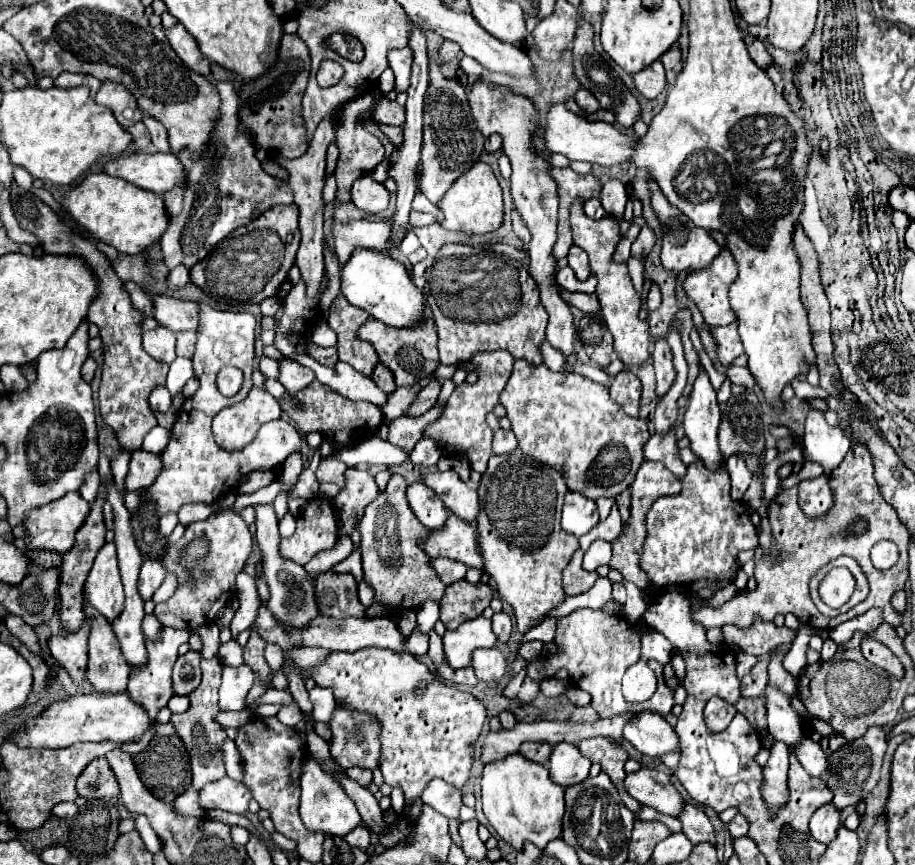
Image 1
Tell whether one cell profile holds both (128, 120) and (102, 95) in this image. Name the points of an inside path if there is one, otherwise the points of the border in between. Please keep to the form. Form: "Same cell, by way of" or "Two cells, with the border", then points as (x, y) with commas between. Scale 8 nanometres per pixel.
Same cell, by way of (124, 121), (117, 111)

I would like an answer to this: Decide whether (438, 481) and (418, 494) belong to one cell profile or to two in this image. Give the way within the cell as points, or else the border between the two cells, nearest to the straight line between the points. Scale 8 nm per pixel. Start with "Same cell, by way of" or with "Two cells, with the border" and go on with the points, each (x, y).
Two cells, with the border (421, 481), (427, 488), (431, 488), (431, 490), (435, 492), (435, 494), (443, 501), (445, 508), (447, 508), (447, 510), (450, 510), (452, 513)

